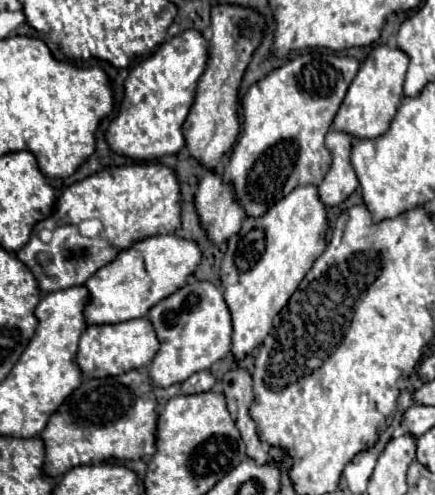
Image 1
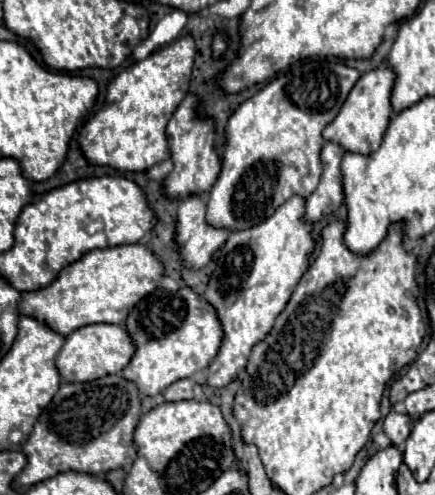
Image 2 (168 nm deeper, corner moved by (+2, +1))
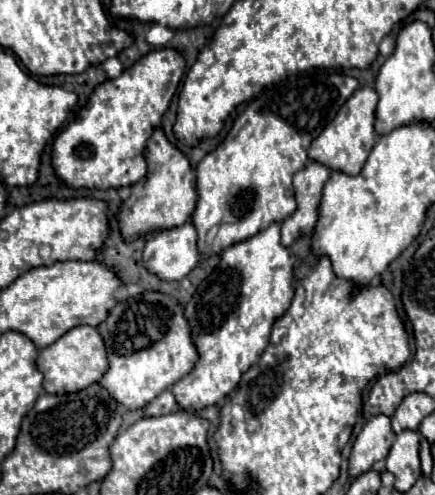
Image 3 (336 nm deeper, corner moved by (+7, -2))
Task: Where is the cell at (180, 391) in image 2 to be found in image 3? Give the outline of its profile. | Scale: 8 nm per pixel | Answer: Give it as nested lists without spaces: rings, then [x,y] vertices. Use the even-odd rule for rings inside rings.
[[[170,391],[160,393],[154,401],[150,401],[144,407],[144,417],[158,417],[158,415],[168,415],[176,409],[176,399],[172,397]]]

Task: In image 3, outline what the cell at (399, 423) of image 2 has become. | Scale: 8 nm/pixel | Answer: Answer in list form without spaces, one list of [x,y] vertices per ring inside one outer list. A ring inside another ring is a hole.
[[[376,415],[372,417],[352,445],[352,453],[348,459],[348,477],[356,479],[362,473],[372,469],[372,463],[384,461],[390,447],[392,447],[392,433],[390,417]]]

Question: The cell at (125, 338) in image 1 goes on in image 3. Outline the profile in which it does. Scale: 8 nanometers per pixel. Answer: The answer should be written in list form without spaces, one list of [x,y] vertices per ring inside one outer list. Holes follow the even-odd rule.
[[[88,325],[72,327],[56,343],[38,353],[36,367],[44,375],[42,387],[46,393],[50,395],[76,393],[80,389],[94,385],[104,375],[104,369],[108,369],[108,361],[104,357],[104,341],[100,341],[100,333],[96,327]]]

